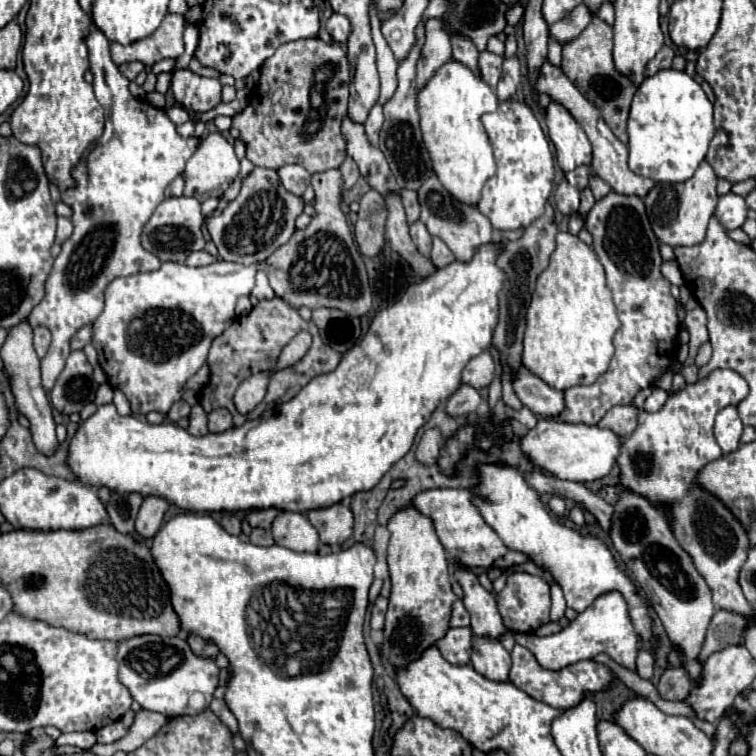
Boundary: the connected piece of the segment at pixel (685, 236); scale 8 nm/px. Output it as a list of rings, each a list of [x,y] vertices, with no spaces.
[[[702,161],[696,173],[682,183],[656,183],[650,193],[644,197],[652,229],[662,243],[672,247],[676,245],[698,245],[706,237],[706,227],[710,217],[714,215],[718,193],[716,193],[718,177],[708,161]]]

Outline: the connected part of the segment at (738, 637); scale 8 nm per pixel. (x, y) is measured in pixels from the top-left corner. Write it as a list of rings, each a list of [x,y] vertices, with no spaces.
[[[716,609],[708,631],[706,631],[706,639],[702,645],[702,651],[698,655],[698,661],[706,661],[712,653],[722,651],[728,645],[740,645],[742,643],[742,635],[746,631],[746,627],[750,625],[750,619],[736,613],[736,611],[726,611],[726,609]]]

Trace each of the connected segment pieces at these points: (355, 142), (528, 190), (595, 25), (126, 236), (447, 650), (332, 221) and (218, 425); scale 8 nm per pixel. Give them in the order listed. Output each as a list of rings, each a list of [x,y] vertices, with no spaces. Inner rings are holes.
[[[348,115],[342,119],[342,137],[346,141],[348,155],[358,163],[358,169],[366,183],[378,193],[400,193],[398,183],[388,167],[384,153],[378,147],[372,147],[366,139],[364,125],[352,121]]]
[[[502,101],[496,111],[482,117],[482,123],[494,147],[498,171],[486,181],[478,209],[490,219],[494,229],[510,231],[528,227],[544,213],[554,187],[554,159],[548,139],[532,109],[520,101]]]
[[[594,17],[594,21],[572,41],[562,45],[562,71],[566,73],[566,77],[570,77],[570,81],[578,87],[580,93],[584,93],[584,97],[590,103],[604,103],[600,107],[600,113],[606,121],[606,125],[612,129],[612,133],[620,139],[620,141],[628,141],[626,135],[626,121],[628,121],[628,113],[630,113],[630,103],[632,103],[632,95],[636,93],[636,85],[622,73],[618,73],[614,69],[614,57],[612,57],[612,27],[606,25],[602,19]]]
[[[94,23],[90,25],[86,45],[94,75],[94,93],[104,107],[106,127],[74,169],[78,187],[62,193],[62,201],[74,209],[74,233],[62,243],[62,251],[54,261],[46,281],[46,297],[28,317],[32,327],[46,327],[52,333],[52,345],[40,361],[46,391],[54,387],[64,369],[74,333],[96,321],[102,313],[108,283],[116,277],[156,271],[160,267],[162,261],[140,245],[140,235],[158,203],[164,201],[166,187],[184,173],[186,161],[200,143],[196,137],[180,137],[164,109],[152,107],[128,91],[128,79],[110,59],[110,41]]]
[[[468,627],[448,629],[442,639],[436,641],[436,647],[442,645],[442,657],[452,665],[468,665],[472,649],[472,631]]]
[[[338,167],[326,169],[322,173],[314,173],[310,183],[316,191],[316,217],[304,231],[296,231],[288,243],[278,247],[266,259],[264,271],[274,293],[296,309],[302,305],[310,309],[330,307],[342,309],[354,317],[362,317],[372,307],[372,291],[368,285],[366,267],[346,223],[346,215],[340,209],[344,195],[342,173]]]
[[[214,409],[210,415],[208,415],[208,429],[212,433],[222,433],[226,429],[232,427],[232,415],[228,409]]]

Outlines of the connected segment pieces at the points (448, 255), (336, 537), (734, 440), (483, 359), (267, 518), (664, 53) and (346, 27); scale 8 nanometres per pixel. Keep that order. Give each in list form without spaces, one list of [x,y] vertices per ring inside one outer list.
[[[434,237],[434,247],[432,247],[432,263],[434,263],[434,267],[446,267],[446,265],[450,265],[456,257],[454,257],[454,253],[448,249],[448,245],[440,239],[440,237]]]
[[[342,501],[326,509],[308,511],[308,519],[318,529],[320,541],[326,545],[342,545],[352,535],[354,515],[352,509]]]
[[[726,407],[716,415],[714,435],[716,435],[716,441],[724,453],[732,453],[740,447],[742,431],[744,431],[744,425],[738,417],[736,407]]]
[[[482,351],[478,357],[470,359],[462,371],[462,383],[472,385],[474,389],[488,387],[494,379],[494,359],[490,351]]]
[[[258,509],[258,511],[250,511],[246,515],[246,521],[252,527],[262,527],[262,529],[270,529],[272,521],[276,519],[276,515],[280,513],[280,509]]]
[[[664,45],[657,53],[656,57],[647,64],[645,76],[650,77],[662,69],[670,68],[672,59],[674,59],[674,51],[672,51],[672,47]]]
[[[334,13],[334,15],[328,19],[326,29],[328,29],[328,33],[330,33],[338,43],[346,43],[348,37],[350,37],[350,33],[352,33],[352,23],[350,23],[348,17],[344,17],[344,15],[340,15],[340,13]]]

